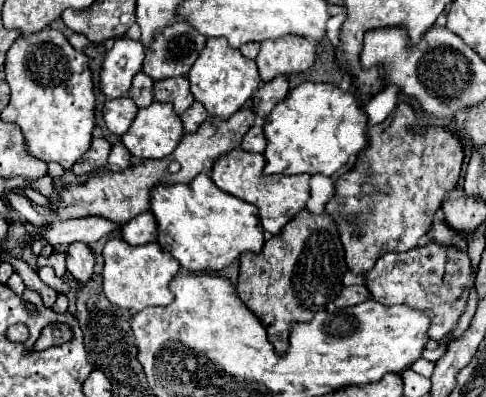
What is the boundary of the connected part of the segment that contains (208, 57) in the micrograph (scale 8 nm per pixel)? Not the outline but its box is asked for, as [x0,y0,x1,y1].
[188,39,260,119]

